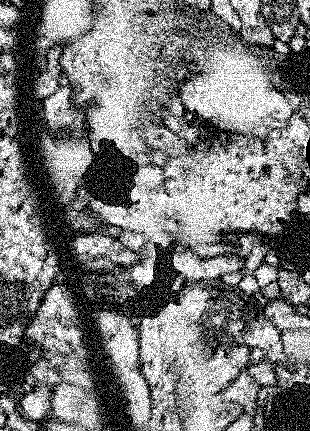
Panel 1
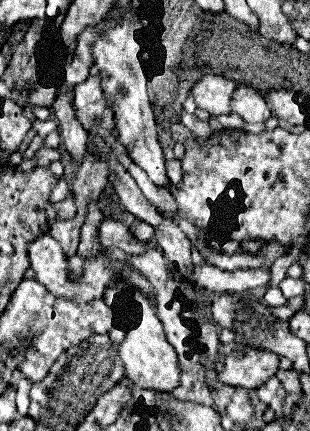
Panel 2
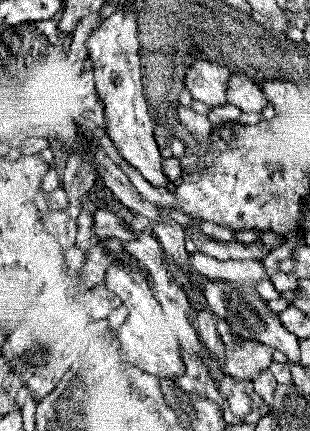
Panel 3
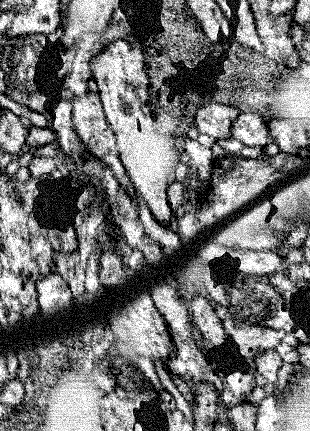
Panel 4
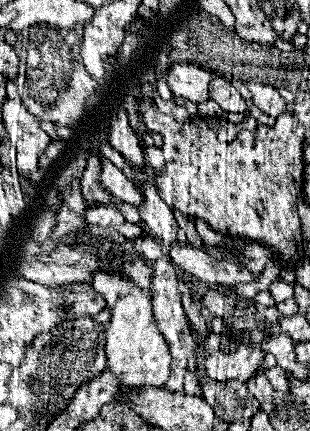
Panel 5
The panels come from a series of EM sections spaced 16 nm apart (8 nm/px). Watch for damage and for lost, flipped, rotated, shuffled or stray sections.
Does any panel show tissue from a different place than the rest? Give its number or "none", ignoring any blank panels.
none

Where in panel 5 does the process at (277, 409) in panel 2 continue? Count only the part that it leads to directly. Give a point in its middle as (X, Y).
(260, 387)

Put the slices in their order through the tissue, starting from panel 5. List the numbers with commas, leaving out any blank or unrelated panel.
5, 1, 2, 3, 4

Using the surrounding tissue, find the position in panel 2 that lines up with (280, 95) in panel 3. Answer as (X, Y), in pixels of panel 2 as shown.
(283, 105)

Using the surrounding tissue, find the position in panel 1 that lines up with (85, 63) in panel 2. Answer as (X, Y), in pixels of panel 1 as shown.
(54, 76)

